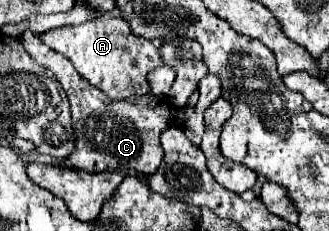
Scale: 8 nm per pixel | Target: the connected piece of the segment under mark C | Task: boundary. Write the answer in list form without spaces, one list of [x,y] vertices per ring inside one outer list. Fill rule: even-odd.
[[[25,30],[19,38],[27,54],[51,70],[65,90],[75,130],[75,150],[65,160],[65,168],[77,168],[85,172],[141,172],[153,174],[157,172],[163,160],[163,148],[159,144],[161,132],[171,124],[171,102],[167,96],[131,96],[125,100],[111,100],[99,88],[91,86],[85,78],[77,74],[73,64],[59,52],[47,48],[41,38],[37,38],[31,30]]]

